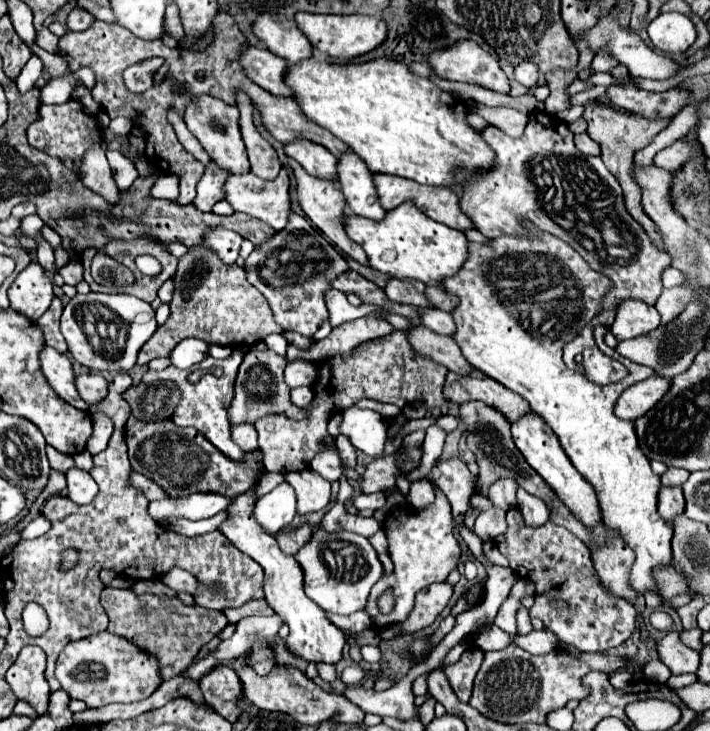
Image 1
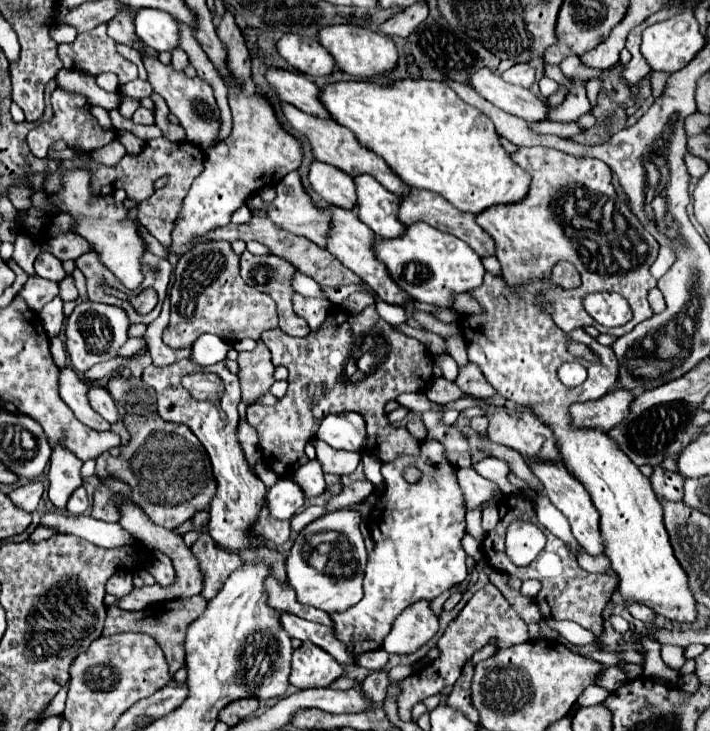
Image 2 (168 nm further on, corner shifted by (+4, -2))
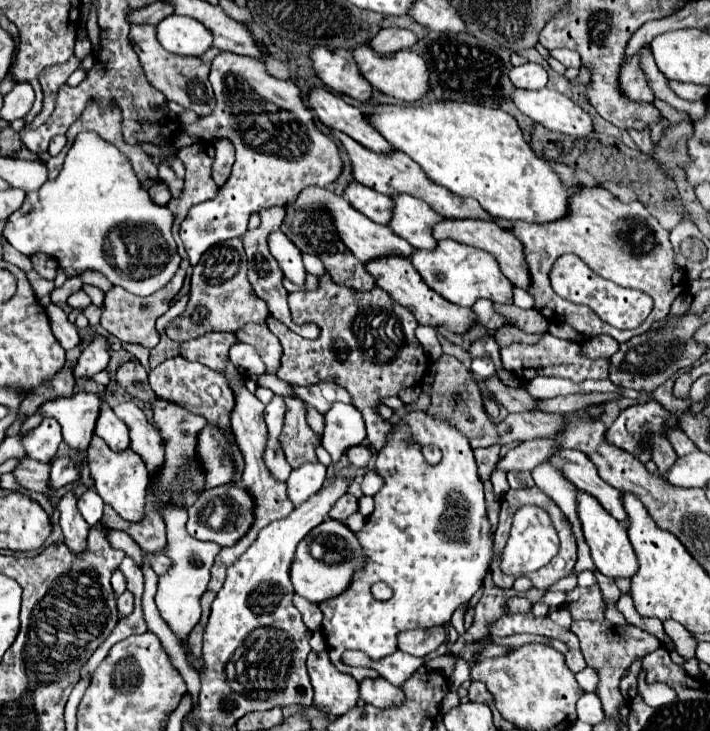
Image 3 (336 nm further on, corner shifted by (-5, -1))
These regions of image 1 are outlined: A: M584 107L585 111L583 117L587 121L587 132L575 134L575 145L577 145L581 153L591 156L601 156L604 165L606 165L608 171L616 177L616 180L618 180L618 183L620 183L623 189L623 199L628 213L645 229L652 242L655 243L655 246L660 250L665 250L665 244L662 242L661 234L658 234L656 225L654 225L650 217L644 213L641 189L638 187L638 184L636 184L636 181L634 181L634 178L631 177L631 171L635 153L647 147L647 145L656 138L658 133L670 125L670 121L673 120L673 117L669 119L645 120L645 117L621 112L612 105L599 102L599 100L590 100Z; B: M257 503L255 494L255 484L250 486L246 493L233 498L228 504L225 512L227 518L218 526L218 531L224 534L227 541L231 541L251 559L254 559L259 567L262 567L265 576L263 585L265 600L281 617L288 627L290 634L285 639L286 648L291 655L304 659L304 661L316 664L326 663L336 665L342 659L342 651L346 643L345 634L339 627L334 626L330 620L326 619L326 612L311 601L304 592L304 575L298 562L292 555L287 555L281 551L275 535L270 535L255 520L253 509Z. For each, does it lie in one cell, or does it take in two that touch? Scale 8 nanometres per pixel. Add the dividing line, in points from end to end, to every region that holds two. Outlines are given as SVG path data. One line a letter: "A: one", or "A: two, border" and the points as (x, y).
A: two, border (587, 131), (587, 134), (600, 146), (601, 155)
B: one

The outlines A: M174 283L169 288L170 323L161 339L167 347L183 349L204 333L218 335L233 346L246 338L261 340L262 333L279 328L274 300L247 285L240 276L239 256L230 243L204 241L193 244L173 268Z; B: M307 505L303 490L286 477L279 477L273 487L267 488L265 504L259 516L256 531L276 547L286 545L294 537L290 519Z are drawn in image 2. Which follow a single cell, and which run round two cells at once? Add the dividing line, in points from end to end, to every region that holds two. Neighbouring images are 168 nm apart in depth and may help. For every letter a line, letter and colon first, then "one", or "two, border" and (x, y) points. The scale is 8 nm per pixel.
A: one
B: two, border (264, 506), (273, 518), (289, 520)

